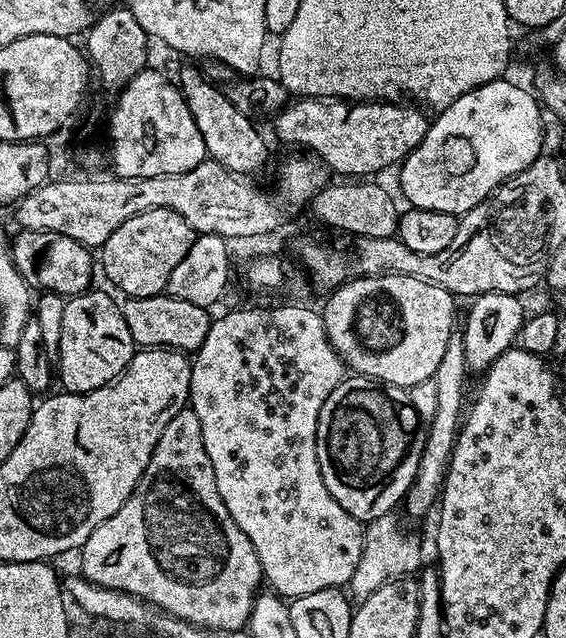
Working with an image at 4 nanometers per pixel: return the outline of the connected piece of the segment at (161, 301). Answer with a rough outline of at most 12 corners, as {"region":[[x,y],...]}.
{"region":[[166,294],[127,298],[125,326],[140,349],[194,354],[213,319]]}

